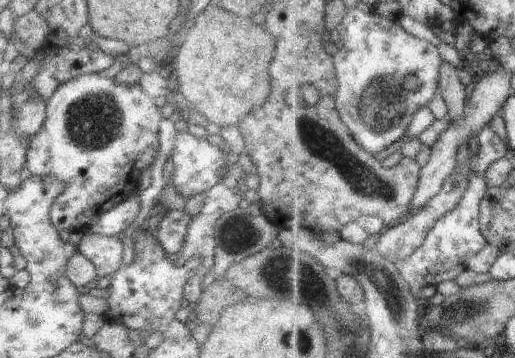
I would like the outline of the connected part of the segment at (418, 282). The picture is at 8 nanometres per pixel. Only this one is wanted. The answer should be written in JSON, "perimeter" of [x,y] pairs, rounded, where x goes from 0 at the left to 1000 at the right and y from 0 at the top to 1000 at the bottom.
{"perimeter":[[[920,475],[913,492],[913,525],[897,553],[893,575],[885,575],[885,587],[878,587],[878,595],[850,620],[827,676],[792,726],[773,732],[771,746],[810,835],[817,832],[821,807],[843,802],[849,818],[850,799],[860,788],[887,785],[893,768],[913,749],[917,723],[950,684],[950,670],[934,637],[934,573],[951,528],[946,478]]]}

